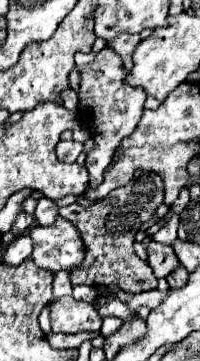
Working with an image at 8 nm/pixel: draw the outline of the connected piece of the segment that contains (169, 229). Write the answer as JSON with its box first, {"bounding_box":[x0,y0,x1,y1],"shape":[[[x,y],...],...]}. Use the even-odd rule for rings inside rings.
{"bounding_box":[153,214,179,244],"shape":[[[173,214],[171,220],[167,222],[167,226],[163,226],[157,234],[153,234],[153,240],[161,242],[161,244],[173,244],[177,240],[177,224],[179,224],[179,216]]]}

